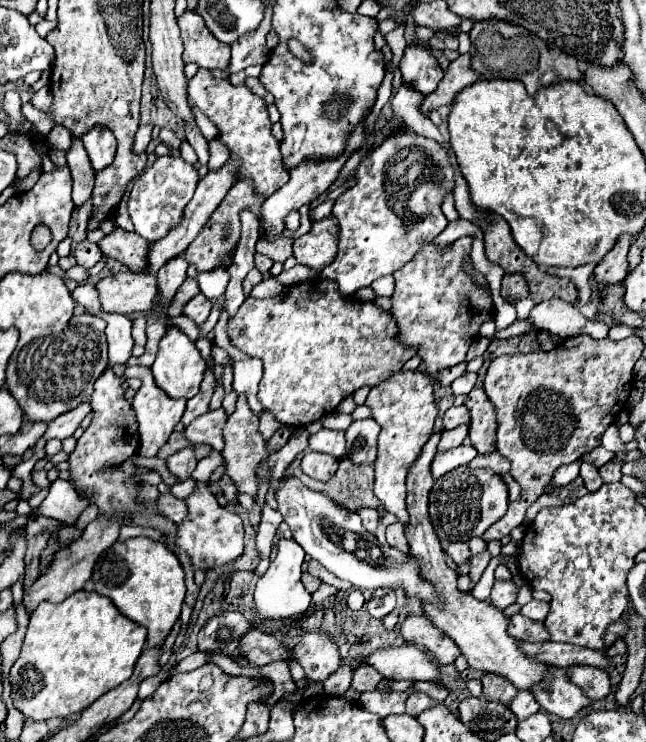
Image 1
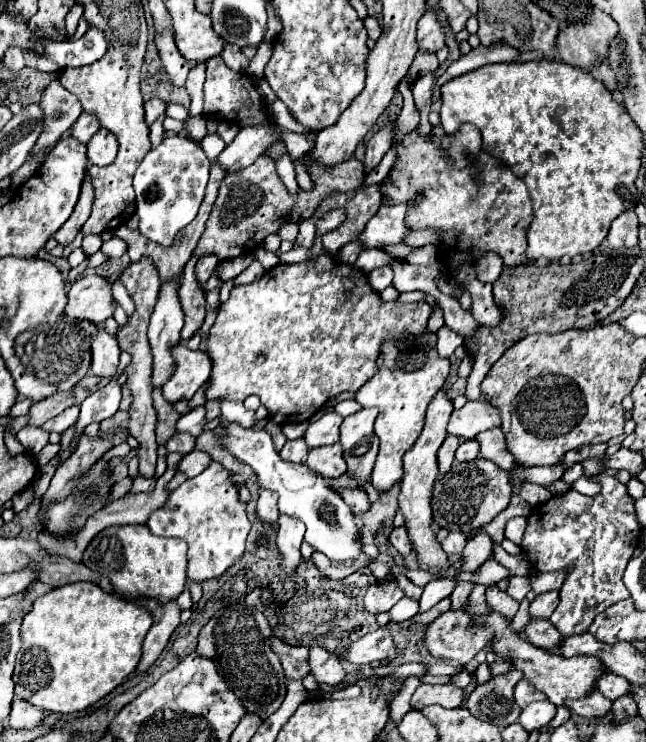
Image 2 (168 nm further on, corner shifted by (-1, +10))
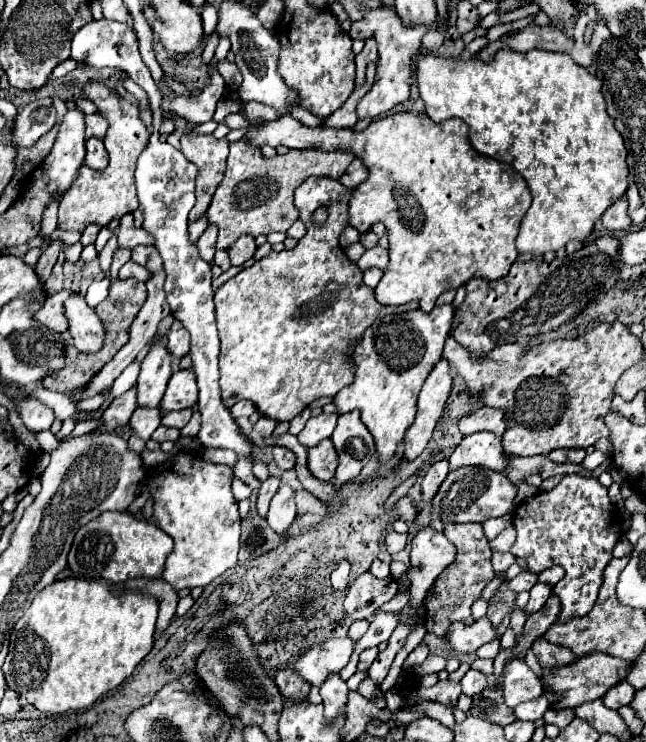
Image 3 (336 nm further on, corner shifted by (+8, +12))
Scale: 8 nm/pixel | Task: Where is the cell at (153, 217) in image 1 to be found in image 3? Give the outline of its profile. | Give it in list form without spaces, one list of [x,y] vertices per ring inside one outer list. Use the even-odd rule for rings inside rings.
[[[153,130],[147,148],[141,152],[135,170],[137,182],[137,200],[143,212],[143,230],[153,238],[153,246],[159,250],[163,258],[163,268],[167,272],[165,292],[167,302],[177,320],[189,330],[191,334],[191,358],[193,370],[197,374],[199,386],[199,412],[203,416],[201,430],[197,434],[203,448],[229,448],[237,456],[247,460],[255,458],[253,442],[241,432],[225,404],[221,402],[219,390],[219,338],[215,326],[215,306],[213,306],[213,290],[211,290],[211,266],[199,258],[195,244],[187,238],[187,216],[195,206],[195,176],[197,168],[183,156],[181,150],[173,148],[169,142],[159,138],[159,132]]]

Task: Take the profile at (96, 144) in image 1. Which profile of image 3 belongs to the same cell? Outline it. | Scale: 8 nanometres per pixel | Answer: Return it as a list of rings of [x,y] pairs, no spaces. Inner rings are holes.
[[[89,138],[85,142],[87,146],[87,156],[85,156],[85,164],[93,170],[103,170],[109,162],[109,156],[107,156],[107,150],[103,146],[103,140],[99,138]]]

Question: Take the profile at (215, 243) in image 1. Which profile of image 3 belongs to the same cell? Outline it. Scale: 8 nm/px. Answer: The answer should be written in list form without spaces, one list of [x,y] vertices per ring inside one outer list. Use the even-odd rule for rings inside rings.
[[[237,140],[229,144],[227,170],[213,194],[213,200],[207,210],[207,222],[219,228],[217,248],[227,250],[235,244],[235,240],[243,234],[259,236],[271,232],[287,232],[287,228],[299,218],[299,210],[293,204],[293,192],[301,186],[309,176],[325,176],[331,180],[339,180],[347,166],[353,160],[353,152],[349,150],[289,150],[285,156],[263,158],[259,148],[247,146],[245,140]]]

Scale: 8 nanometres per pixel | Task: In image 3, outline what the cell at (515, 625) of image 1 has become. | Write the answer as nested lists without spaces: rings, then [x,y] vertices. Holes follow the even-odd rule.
[[[537,638],[531,646],[533,654],[537,656],[539,664],[543,668],[553,668],[553,666],[563,666],[563,664],[571,664],[575,660],[575,654],[569,650],[569,648],[563,648],[563,646],[557,646],[557,644],[551,644],[543,638]]]

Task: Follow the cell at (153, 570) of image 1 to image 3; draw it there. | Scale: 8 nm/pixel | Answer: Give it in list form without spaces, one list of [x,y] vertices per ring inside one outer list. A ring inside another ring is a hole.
[[[103,512],[85,524],[73,540],[69,552],[69,568],[75,574],[99,576],[109,582],[125,582],[131,578],[161,578],[165,558],[173,552],[173,540],[155,524],[137,520],[127,512]]]

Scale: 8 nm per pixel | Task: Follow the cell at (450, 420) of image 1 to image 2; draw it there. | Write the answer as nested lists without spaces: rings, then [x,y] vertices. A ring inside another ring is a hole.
[[[476,400],[476,402],[466,402],[464,408],[452,412],[450,422],[448,422],[448,434],[464,438],[464,440],[472,440],[480,432],[498,428],[500,424],[502,424],[500,412],[488,402]]]

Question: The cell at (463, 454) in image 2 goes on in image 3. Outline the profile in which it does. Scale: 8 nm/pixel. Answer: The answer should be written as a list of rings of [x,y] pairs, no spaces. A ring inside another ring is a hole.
[[[479,432],[465,436],[461,444],[449,456],[451,470],[459,466],[487,466],[491,470],[503,470],[507,466],[505,450],[501,448],[501,436],[491,432]]]

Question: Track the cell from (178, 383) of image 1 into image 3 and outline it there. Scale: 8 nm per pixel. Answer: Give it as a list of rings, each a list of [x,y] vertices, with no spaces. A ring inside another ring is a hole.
[[[191,368],[173,372],[161,398],[161,408],[167,412],[191,408],[197,402],[197,392],[199,390],[195,388],[195,372],[191,372]]]

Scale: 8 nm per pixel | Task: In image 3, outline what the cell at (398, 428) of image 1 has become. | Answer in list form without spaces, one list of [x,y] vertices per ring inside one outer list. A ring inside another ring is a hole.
[[[435,306],[429,314],[421,310],[389,314],[369,326],[355,348],[355,380],[337,392],[333,402],[337,412],[361,412],[363,424],[373,434],[379,464],[387,464],[395,456],[399,442],[403,440],[409,424],[415,420],[419,390],[435,364],[441,360],[451,322],[453,306]]]

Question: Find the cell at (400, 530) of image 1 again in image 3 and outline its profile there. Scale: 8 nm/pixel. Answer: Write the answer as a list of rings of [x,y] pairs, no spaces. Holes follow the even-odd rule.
[[[389,530],[387,536],[385,536],[385,546],[389,550],[389,554],[395,554],[395,552],[401,552],[407,544],[407,534],[399,534],[395,530]]]

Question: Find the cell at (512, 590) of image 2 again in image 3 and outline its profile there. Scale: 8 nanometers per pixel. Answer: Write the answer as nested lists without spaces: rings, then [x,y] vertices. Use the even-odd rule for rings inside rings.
[[[521,572],[519,576],[507,580],[507,588],[513,592],[521,592],[521,590],[531,590],[533,584],[537,582],[537,574],[533,572]]]

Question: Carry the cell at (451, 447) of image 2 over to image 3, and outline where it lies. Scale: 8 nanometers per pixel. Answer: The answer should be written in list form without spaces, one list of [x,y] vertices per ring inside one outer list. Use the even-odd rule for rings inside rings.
[[[447,458],[433,462],[433,466],[427,470],[427,474],[425,474],[423,482],[421,482],[423,500],[425,500],[427,504],[431,504],[431,500],[433,500],[433,496],[435,496],[439,484],[445,480],[447,472],[449,472],[449,462],[447,462]]]

